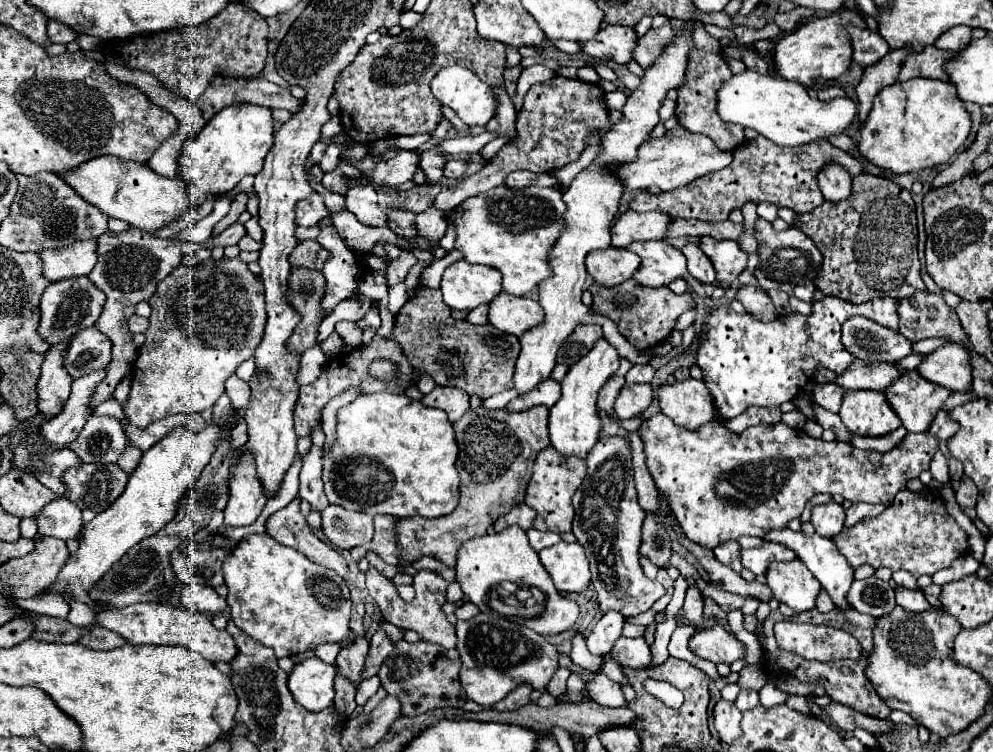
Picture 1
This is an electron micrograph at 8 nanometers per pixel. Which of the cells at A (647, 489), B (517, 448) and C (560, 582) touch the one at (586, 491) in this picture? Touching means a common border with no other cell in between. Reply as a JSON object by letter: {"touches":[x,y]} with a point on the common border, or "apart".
{"A":{"touches":[634,480]},"B":"apart","C":{"touches":[587,559]}}

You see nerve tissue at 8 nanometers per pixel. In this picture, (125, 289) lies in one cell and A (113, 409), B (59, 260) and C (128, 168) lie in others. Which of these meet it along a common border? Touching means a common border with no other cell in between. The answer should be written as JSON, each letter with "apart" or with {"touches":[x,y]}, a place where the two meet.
{"A":{"touches":[101,403]},"B":{"touches":[96,256]},"C":{"touches":[140,229]}}

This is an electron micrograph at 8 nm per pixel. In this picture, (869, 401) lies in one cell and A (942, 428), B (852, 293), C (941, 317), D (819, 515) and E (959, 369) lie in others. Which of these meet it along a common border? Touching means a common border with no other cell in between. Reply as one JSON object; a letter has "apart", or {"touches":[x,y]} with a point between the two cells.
{"A":"apart","B":"apart","C":"apart","D":"apart","E":"apart"}

